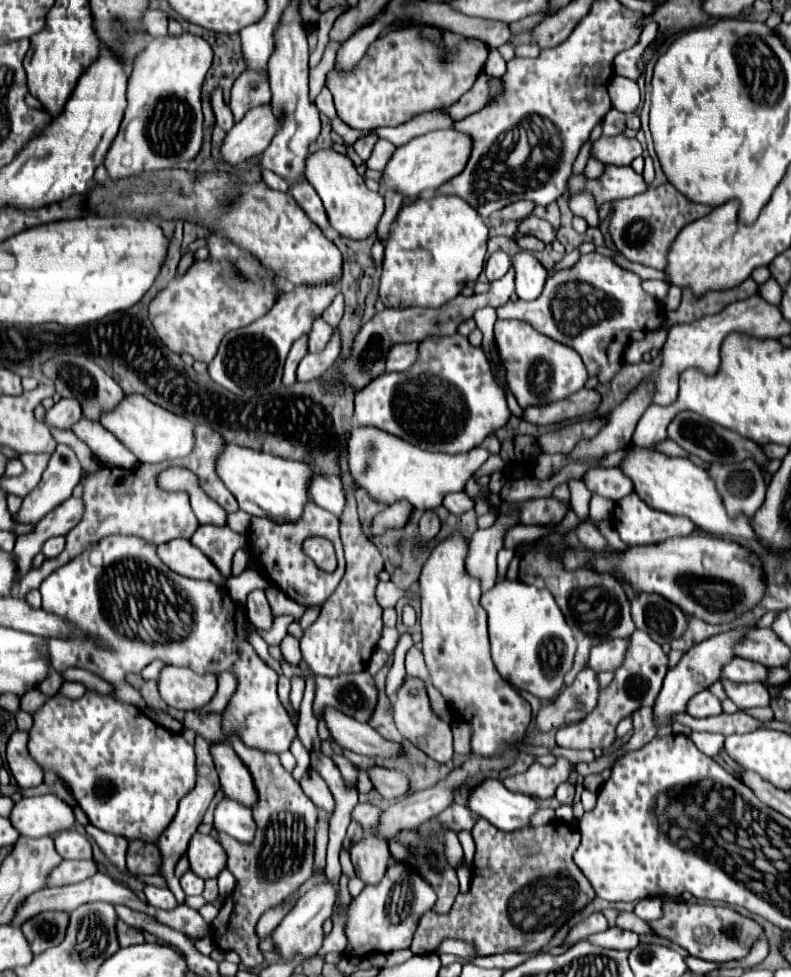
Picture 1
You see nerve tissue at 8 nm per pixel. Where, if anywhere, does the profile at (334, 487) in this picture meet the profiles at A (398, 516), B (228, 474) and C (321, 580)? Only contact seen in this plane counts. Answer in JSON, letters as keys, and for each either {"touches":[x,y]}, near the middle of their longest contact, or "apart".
{"A":"apart","B":{"touches":[307,487]},"C":{"touches":[324,508]}}

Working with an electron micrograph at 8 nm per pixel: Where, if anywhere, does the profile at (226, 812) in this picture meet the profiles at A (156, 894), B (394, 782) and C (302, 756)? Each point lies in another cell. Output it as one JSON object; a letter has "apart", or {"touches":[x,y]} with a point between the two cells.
{"A":"apart","B":"apart","C":"apart"}

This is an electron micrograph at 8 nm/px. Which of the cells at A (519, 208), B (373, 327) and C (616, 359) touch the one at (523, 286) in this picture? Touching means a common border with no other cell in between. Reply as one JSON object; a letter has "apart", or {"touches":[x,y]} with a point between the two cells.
{"A":"apart","B":{"touches":[514,280]},"C":{"touches":[535,297]}}

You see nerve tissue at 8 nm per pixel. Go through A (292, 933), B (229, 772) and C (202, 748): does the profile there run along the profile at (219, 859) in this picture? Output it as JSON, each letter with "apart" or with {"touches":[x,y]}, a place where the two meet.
{"A":"apart","B":"apart","C":{"touches":[189,841]}}

